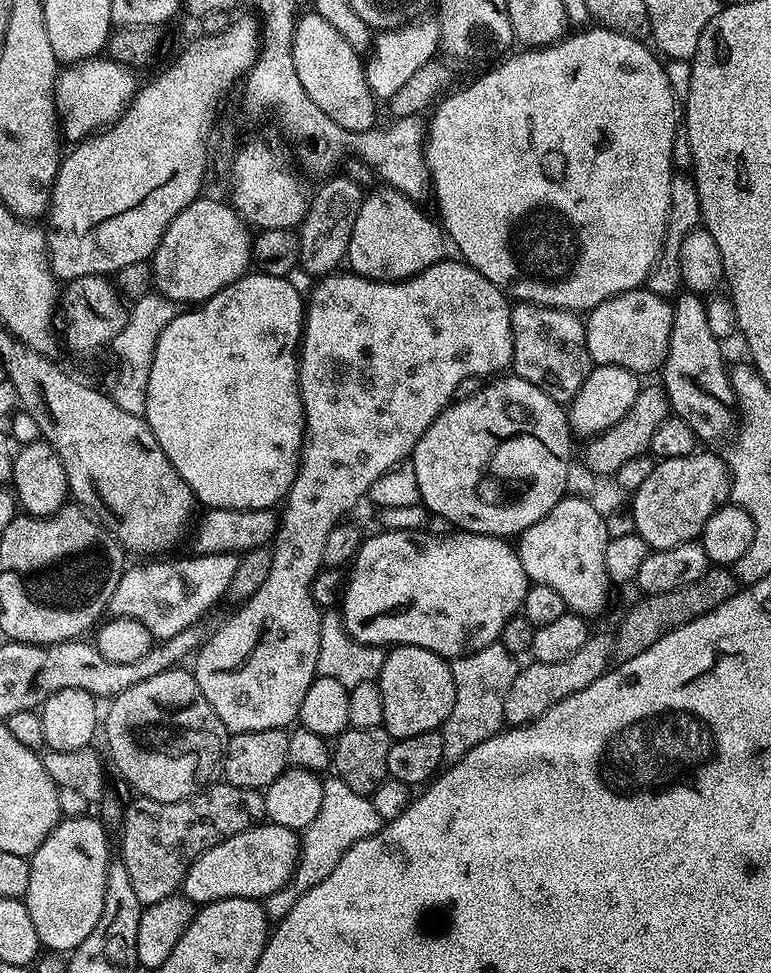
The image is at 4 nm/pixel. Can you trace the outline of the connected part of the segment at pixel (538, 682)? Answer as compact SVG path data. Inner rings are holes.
M589 635L586 646L578 650L578 654L570 654L563 662L528 662L528 665L517 671L514 682L506 694L504 703L504 722L508 726L523 726L531 720L537 720L546 710L550 710L559 700L578 694L578 690L586 690L590 682L609 671L610 640L604 636Z

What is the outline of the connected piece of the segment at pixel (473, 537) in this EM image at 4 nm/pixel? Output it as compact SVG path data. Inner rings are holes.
M380 530L377 536L372 536L363 541L360 549L356 551L354 563L351 565L352 577L348 580L348 589L343 589L342 604L344 600L344 608L342 607L342 619L344 628L347 629L352 639L360 644L371 644L373 646L395 646L397 644L409 644L410 646L422 646L426 650L430 650L434 654L445 658L455 658L457 656L465 656L471 652L482 650L486 646L497 643L502 634L502 626L506 626L506 622L512 616L517 615L521 611L524 599L530 587L530 581L526 570L522 570L522 562L520 561L520 553L515 547L512 548L507 539L498 536L487 536L486 534L474 534L473 532L453 531L446 536L434 536L427 530L421 531L385 531Z

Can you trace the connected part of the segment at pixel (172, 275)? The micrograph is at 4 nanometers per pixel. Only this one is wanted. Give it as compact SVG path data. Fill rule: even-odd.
M207 194L201 195L194 202L190 202L190 206L182 209L162 234L162 242L158 242L158 250L150 261L155 287L177 302L208 300L249 271L252 264L253 239L249 225L231 203L224 201L223 204L220 200L211 200Z

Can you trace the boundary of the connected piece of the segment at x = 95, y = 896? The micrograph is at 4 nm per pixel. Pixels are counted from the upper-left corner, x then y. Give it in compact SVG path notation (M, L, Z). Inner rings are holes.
M91 815L69 816L61 819L56 828L46 838L46 842L42 842L42 846L38 846L38 850L33 852L28 865L30 866L30 886L26 886L26 894L23 896L26 910L30 910L30 922L34 922L34 931L38 934L41 945L45 949L48 948L52 952L64 952L70 954L82 942L86 942L86 938L90 934L90 930L94 930L94 926L98 926L98 918L102 918L102 902L106 898L106 878L108 877L108 866L110 857L108 857L108 842L104 834L104 828L96 820L91 820Z

